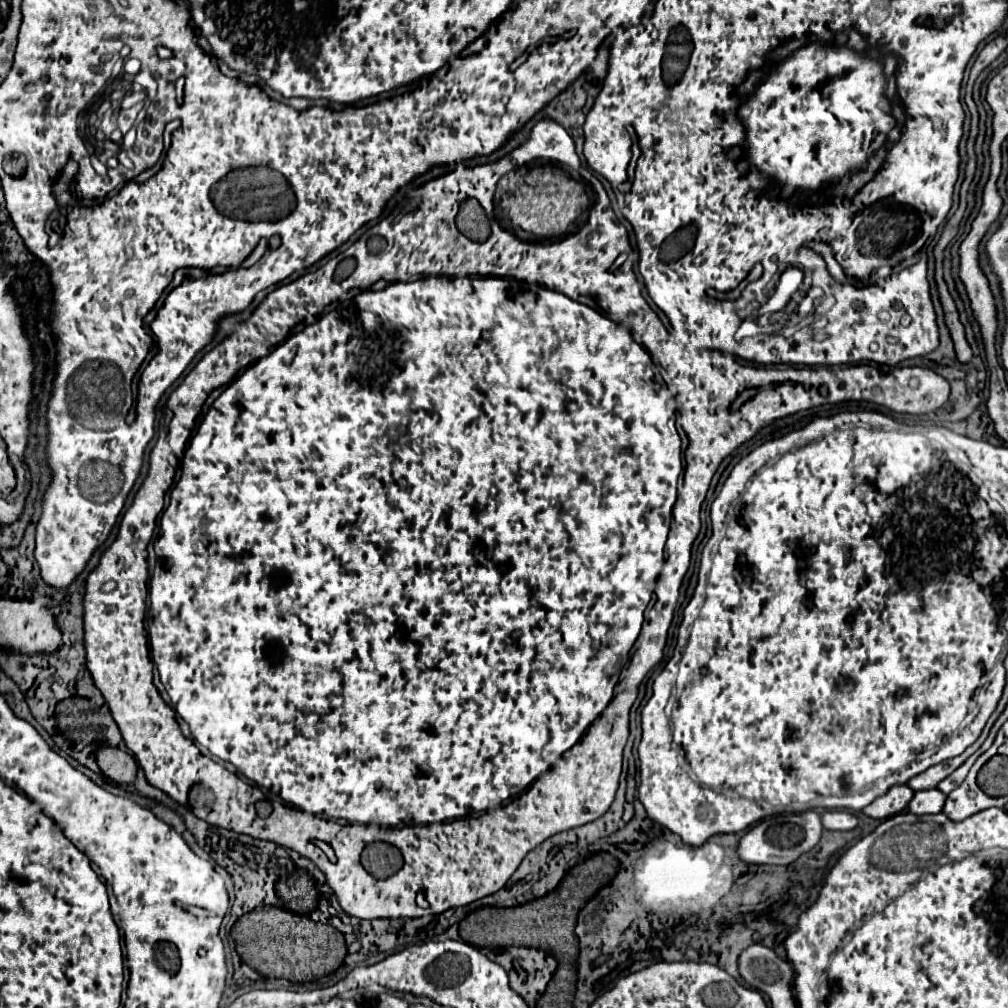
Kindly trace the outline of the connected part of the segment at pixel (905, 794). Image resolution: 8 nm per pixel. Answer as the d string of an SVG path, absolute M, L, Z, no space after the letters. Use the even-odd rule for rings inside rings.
M907 785L891 787L881 799L875 799L869 807L865 807L863 813L871 819L887 819L891 815L905 811L911 797L913 797L913 791Z

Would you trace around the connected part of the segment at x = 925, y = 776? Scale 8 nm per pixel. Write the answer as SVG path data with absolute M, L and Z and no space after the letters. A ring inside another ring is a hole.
M961 753L957 759L947 759L945 763L937 765L937 767L929 767L929 771L923 771L921 775L917 775L917 779L909 779L907 785L909 785L913 791L933 789L933 787L937 787L937 783L939 783L941 779L945 779L947 775L951 775L967 757L969 757L969 755Z

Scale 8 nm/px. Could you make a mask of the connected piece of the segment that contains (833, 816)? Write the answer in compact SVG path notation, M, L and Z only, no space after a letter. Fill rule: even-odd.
M825 811L821 815L821 825L825 829L835 829L835 831L849 831L857 827L857 817L847 813L847 811Z

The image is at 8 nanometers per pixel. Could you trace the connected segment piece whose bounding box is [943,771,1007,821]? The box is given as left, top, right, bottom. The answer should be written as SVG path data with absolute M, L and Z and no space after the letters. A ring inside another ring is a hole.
M969 771L965 783L961 783L961 793L957 787L947 795L943 813L951 821L963 821L963 819L967 819L967 817L971 817L983 809L1003 807L1007 803L1007 799L995 799L995 797L989 797L985 793L975 793L975 787L977 787L975 785L975 773L977 771Z

